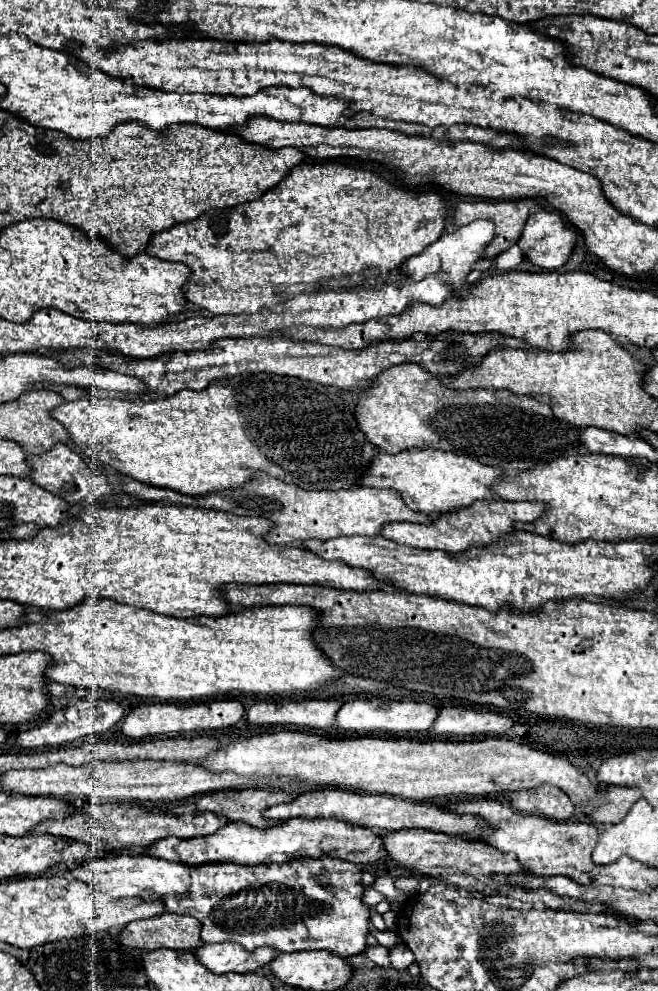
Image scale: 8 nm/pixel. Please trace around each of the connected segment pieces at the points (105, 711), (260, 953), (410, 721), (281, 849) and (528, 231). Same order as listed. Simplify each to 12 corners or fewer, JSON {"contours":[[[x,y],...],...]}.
{"contours":[[[78,699],[18,735],[20,747],[62,745],[116,725],[122,705]],[[214,943],[194,951],[214,973],[248,973],[280,951],[238,943]],[[350,701],[346,731],[426,731],[438,709],[416,701]],[[338,819],[234,821],[146,851],[184,865],[386,859],[382,833]],[[530,213],[518,247],[546,271],[562,267],[576,231],[558,213]]]}

